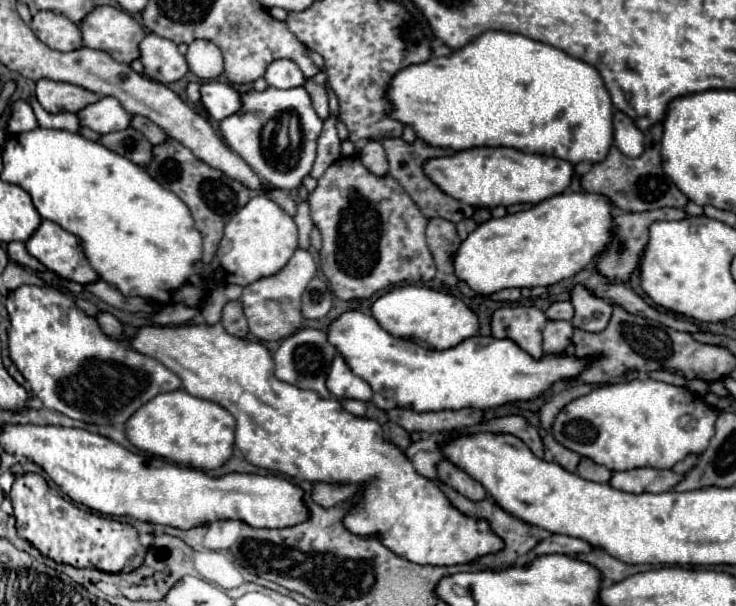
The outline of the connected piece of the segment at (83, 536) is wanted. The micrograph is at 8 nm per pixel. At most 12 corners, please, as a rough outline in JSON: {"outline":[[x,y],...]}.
{"outline":[[17,476],[17,534],[55,562],[131,572],[131,524]]}

